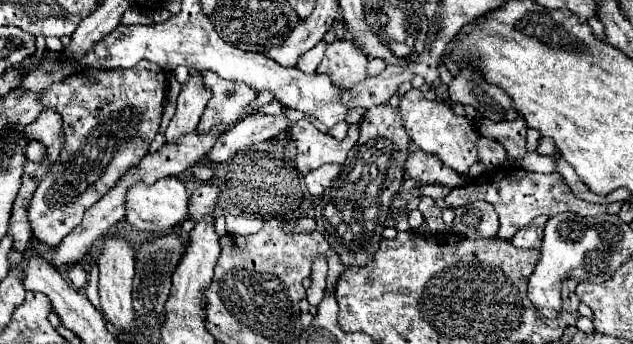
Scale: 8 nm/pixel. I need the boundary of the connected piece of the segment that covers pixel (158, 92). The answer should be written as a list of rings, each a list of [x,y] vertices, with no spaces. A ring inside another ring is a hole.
[[[142,60],[132,70],[82,70],[60,84],[52,84],[42,94],[46,108],[56,108],[64,118],[64,148],[58,162],[48,170],[44,180],[38,184],[34,198],[30,200],[28,220],[32,224],[34,236],[46,246],[54,248],[68,236],[84,218],[84,212],[94,206],[114,184],[116,180],[148,152],[154,136],[158,134],[162,120],[162,102],[166,92],[166,74],[160,66]]]

